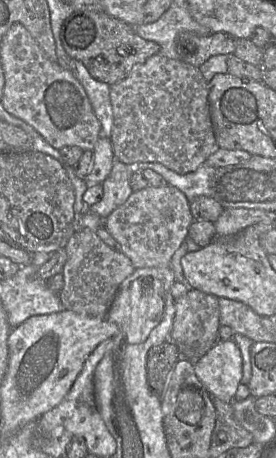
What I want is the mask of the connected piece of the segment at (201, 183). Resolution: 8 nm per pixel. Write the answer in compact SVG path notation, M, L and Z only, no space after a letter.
M206 161L194 172L180 175L164 165L156 162L139 163L134 170L142 172L144 169L151 169L161 175L169 185L178 188L189 203L200 196L212 197L212 178L215 170Z

